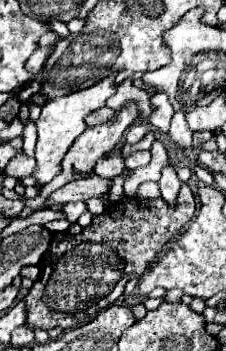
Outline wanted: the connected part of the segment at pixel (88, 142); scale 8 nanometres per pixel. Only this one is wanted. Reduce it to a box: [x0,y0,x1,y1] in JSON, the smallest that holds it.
[25,104,137,214]

